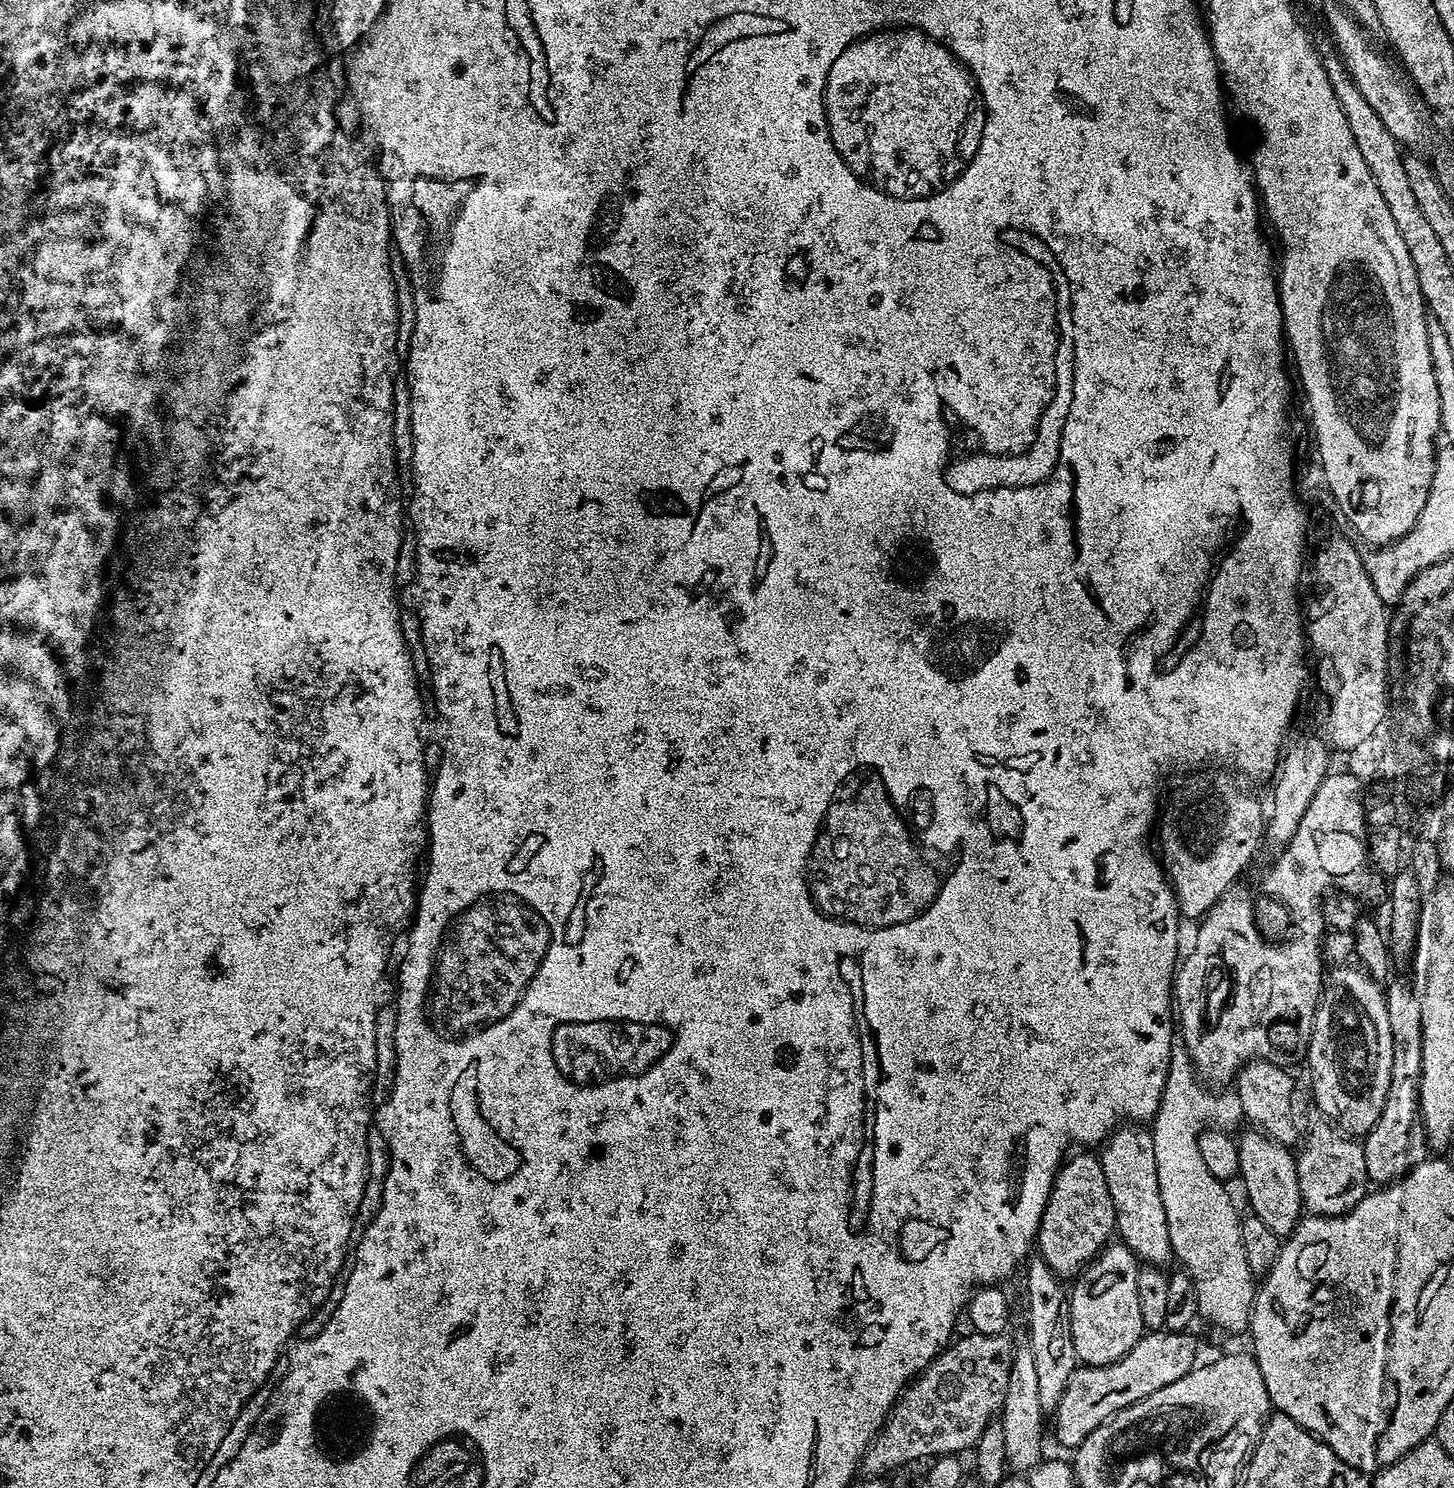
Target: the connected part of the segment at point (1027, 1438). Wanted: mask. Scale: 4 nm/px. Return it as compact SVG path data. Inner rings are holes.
M1027 1346L1017 1347L1012 1353L1010 1378L1004 1391L1004 1406L998 1413L1009 1469L1027 1472L1029 1468L1035 1468L1041 1463L1045 1453L1043 1454L1044 1448L1040 1445L1040 1439L1044 1436L1046 1420L1046 1413L1041 1406L1042 1402L1038 1399L1038 1374L1035 1372L1034 1354Z

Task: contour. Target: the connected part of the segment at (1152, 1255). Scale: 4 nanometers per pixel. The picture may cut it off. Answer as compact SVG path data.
M1136 1124L1121 1125L1109 1133L1101 1150L1099 1160L1112 1198L1115 1229L1117 1235L1120 1234L1121 1243L1127 1245L1139 1261L1165 1267L1174 1257L1170 1246L1166 1210L1158 1187L1151 1131Z

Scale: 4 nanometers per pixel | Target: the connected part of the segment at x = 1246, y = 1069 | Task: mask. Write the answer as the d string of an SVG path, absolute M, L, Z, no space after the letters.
M1268 1058L1251 1060L1237 1072L1234 1091L1238 1098L1242 1098L1244 1120L1252 1123L1249 1125L1253 1129L1263 1132L1265 1136L1280 1144L1289 1146L1295 1145L1301 1139L1302 1128L1296 1125L1296 1104L1292 1101L1296 1084L1286 1069L1271 1064Z

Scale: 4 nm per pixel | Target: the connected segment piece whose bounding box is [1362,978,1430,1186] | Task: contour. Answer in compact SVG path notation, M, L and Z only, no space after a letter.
M1389 979L1386 984L1386 1014L1390 1014L1390 1038L1394 1038L1394 1062L1390 1066L1390 1090L1378 1122L1363 1137L1368 1179L1383 1186L1400 1180L1414 1166L1429 1159L1430 1149L1420 1113L1422 1086L1422 1010L1413 985L1407 979Z

